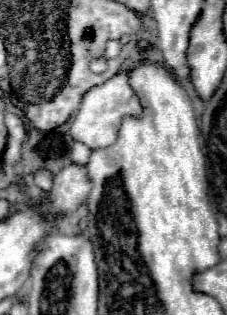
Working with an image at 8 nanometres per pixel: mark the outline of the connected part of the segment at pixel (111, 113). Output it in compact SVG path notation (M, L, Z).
M130 68L128 70L120 70L118 74L114 74L114 78L106 80L102 86L94 86L94 90L88 90L88 94L82 98L80 110L76 112L76 116L72 120L70 136L74 140L84 142L92 150L94 148L106 148L106 146L110 146L116 140L116 132L120 128L122 118L126 118L126 116L140 118L142 116L142 108L140 108L138 96L130 88L128 78L130 78Z

